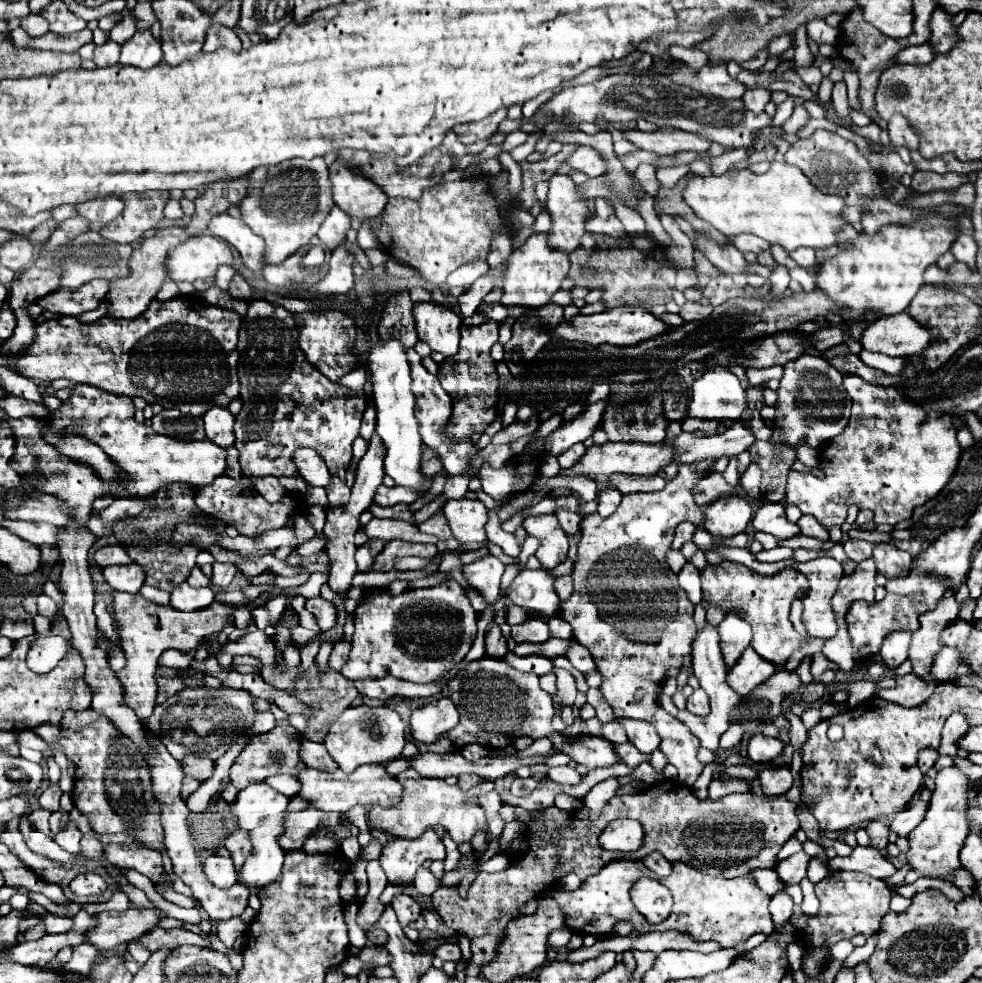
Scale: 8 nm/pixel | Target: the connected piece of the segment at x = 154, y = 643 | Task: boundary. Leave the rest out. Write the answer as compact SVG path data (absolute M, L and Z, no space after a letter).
M112 590L112 612L120 634L120 646L124 648L126 660L128 660L126 666L118 672L118 678L124 684L128 706L136 710L136 714L144 720L152 714L156 706L154 674L156 674L160 654L168 648L192 652L204 636L218 634L226 624L232 622L234 608L232 604L212 602L212 606L206 606L206 610L180 612L180 610L174 610L170 604L162 606L162 604L148 602L140 594L126 594L126 592Z

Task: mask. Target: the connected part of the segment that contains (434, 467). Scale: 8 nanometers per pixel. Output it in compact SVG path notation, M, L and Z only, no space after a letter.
M422 446L420 468L422 468L422 474L426 474L426 476L434 476L434 474L438 474L442 470L442 462L438 462L438 456L428 446Z

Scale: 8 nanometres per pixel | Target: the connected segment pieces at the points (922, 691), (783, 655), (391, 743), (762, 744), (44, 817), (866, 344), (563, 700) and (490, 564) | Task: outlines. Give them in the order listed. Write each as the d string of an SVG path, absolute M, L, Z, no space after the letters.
M910 673L908 676L897 677L896 688L880 690L878 696L904 706L918 706L932 694L934 686L936 686L934 682L926 682L916 674Z
M722 562L718 566L708 564L700 572L700 578L702 578L702 594L708 604L720 606L724 614L738 612L752 626L750 646L764 660L774 662L776 666L784 666L788 656L804 642L804 636L800 636L790 622L792 602L798 598L798 594L804 594L808 590L808 580L802 572L786 566L774 576L762 576L748 570L742 564Z
M366 704L346 708L338 716L338 720L330 726L330 730L324 738L324 746L328 748L330 756L334 760L338 760L338 766L344 772L354 772L362 764L372 764L372 762L384 764L384 762L396 760L396 756L400 756L404 744L406 744L404 722L400 720L400 714L396 714L388 706L370 708Z
M756 734L748 742L748 756L754 762L770 762L774 758L780 758L782 752L784 752L784 742L778 738Z
M38 808L38 810L34 810L34 812L28 814L28 820L30 820L32 828L42 830L44 834L52 836L52 832L50 832L50 828L48 828L48 818L50 818L50 812L44 810L44 808Z
M908 312L894 316L882 316L864 328L860 344L868 352L878 352L886 356L920 354L930 344L930 332L918 326Z
M556 668L554 674L558 676L554 704L558 704L558 706L572 706L574 700L576 700L576 682L574 682L574 676L568 670L562 670L562 668Z
M488 554L482 560L476 560L462 568L464 580L470 590L478 592L486 604L494 604L500 596L500 578L504 574L504 562Z

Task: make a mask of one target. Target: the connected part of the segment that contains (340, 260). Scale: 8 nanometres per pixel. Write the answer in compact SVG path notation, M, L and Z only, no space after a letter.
M338 246L332 252L330 272L316 286L316 290L324 292L324 294L348 294L352 290L352 286L354 286L352 264L354 264L354 254L350 250L346 250L344 246Z

